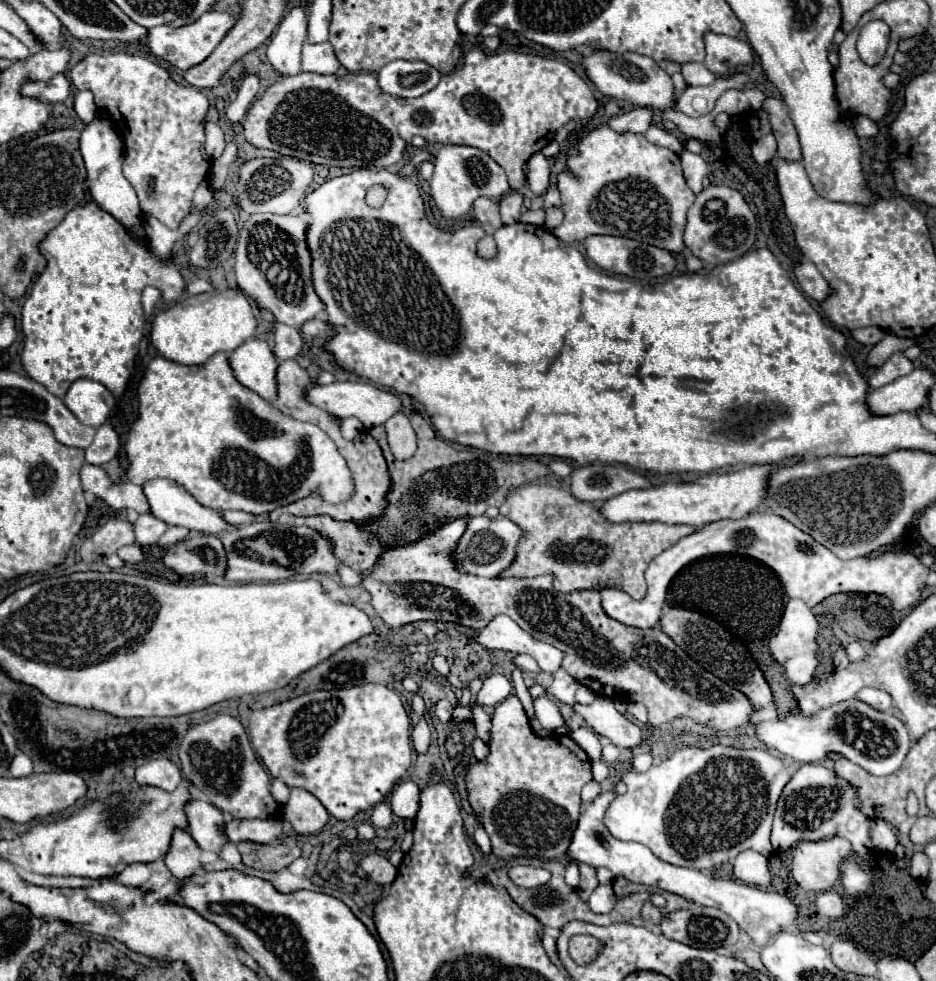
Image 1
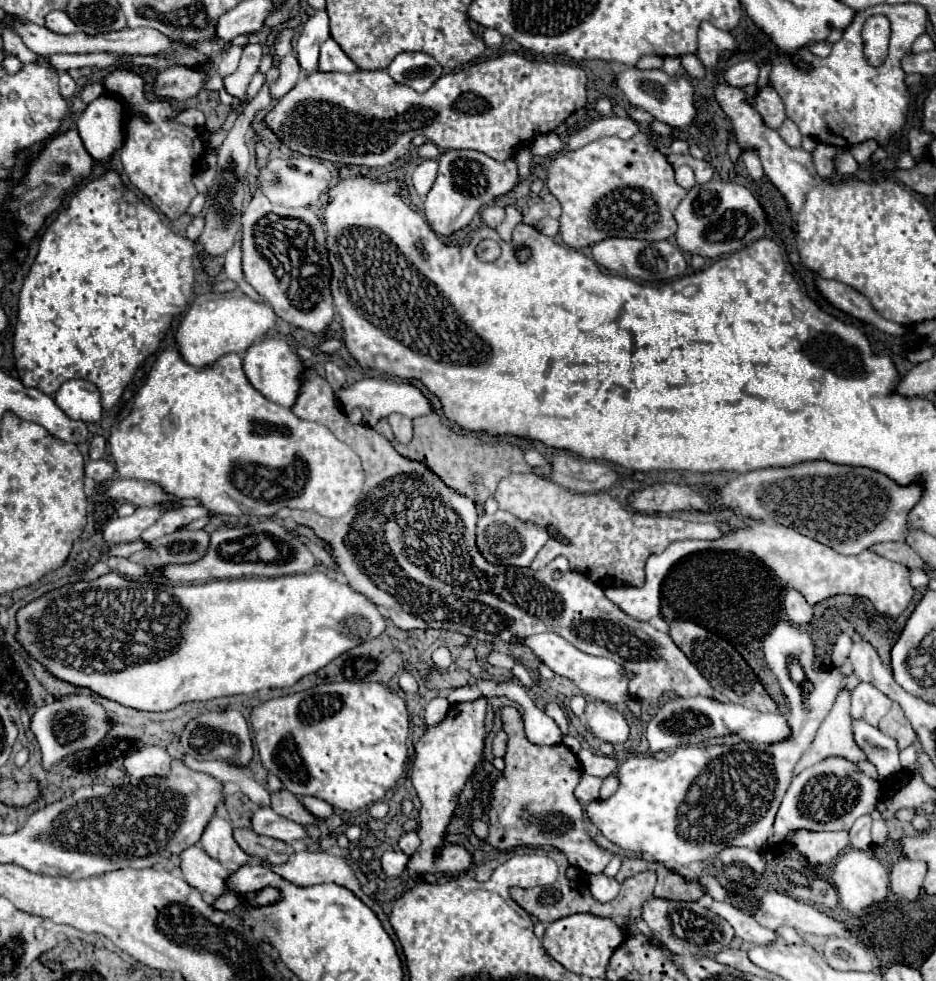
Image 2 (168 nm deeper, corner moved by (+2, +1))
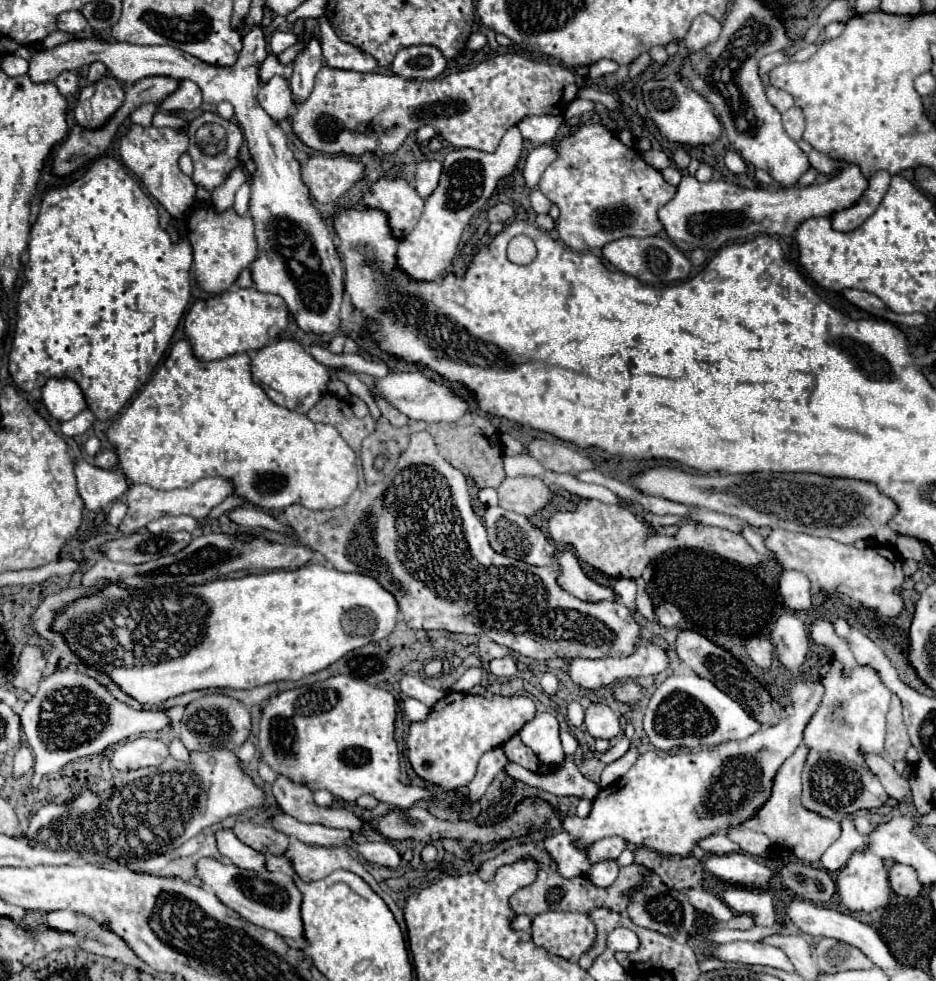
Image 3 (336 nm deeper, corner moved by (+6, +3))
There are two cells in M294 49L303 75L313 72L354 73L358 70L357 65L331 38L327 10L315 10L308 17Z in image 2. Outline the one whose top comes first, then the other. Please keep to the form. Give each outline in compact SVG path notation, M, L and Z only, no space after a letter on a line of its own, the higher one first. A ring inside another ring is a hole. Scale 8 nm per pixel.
M315 10L303 24L303 30L294 47L303 75L317 72L320 46L329 38L330 19L327 10Z
M329 38L322 43L319 51L317 72L354 73L357 70L357 65L354 65L353 61L345 55L343 49L339 47L334 39Z

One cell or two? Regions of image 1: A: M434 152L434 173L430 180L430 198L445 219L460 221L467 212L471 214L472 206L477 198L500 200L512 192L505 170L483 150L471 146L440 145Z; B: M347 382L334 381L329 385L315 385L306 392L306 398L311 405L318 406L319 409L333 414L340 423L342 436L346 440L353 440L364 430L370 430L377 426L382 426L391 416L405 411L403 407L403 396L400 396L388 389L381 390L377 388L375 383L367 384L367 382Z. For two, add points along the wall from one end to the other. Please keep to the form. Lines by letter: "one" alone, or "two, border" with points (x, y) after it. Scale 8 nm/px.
A: one
B: two, border (339, 422), (345, 417), (354, 416), (362, 423), (365, 429)

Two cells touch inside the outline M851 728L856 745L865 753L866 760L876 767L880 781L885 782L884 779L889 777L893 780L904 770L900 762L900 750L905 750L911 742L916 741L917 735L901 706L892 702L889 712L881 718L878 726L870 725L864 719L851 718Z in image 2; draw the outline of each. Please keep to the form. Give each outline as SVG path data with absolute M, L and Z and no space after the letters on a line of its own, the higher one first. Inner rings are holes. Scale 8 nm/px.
M892 702L889 712L881 718L878 727L883 733L890 735L896 739L900 750L916 741L917 735L910 725L910 721L905 717L905 712L897 703Z
M851 718L851 728L856 745L865 753L866 760L876 767L880 781L885 782L889 777L893 780L904 770L896 739L864 719Z

